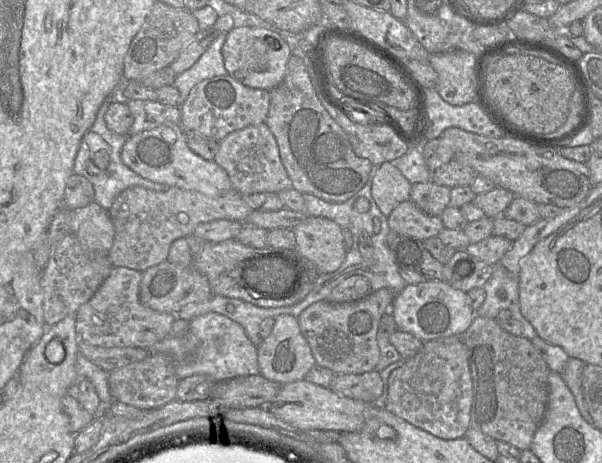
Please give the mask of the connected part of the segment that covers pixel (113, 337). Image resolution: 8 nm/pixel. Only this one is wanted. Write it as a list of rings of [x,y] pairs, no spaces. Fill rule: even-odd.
[[[113,267],[93,297],[76,313],[78,338],[101,347],[147,349],[169,336],[176,315],[155,311],[141,303],[139,298],[141,279],[141,271],[127,267]]]

